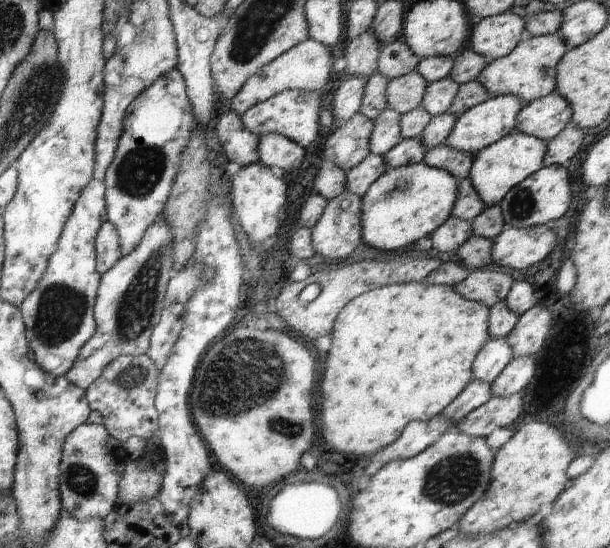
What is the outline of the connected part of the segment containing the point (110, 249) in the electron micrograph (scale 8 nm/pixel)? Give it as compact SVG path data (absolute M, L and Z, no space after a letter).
M106 220L95 237L96 271L106 273L123 255L117 229Z

